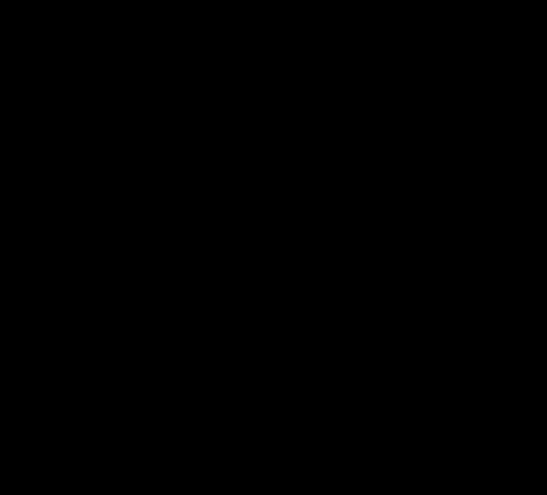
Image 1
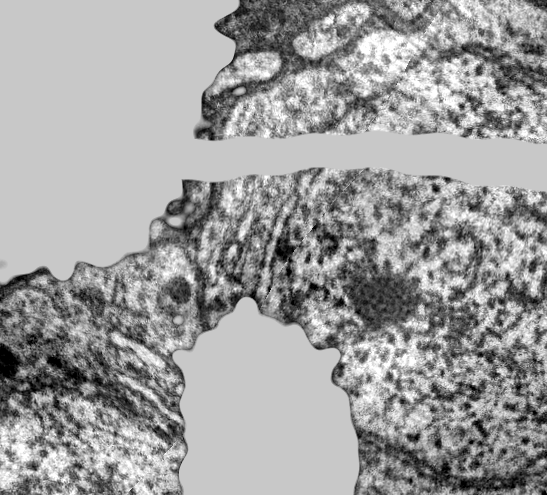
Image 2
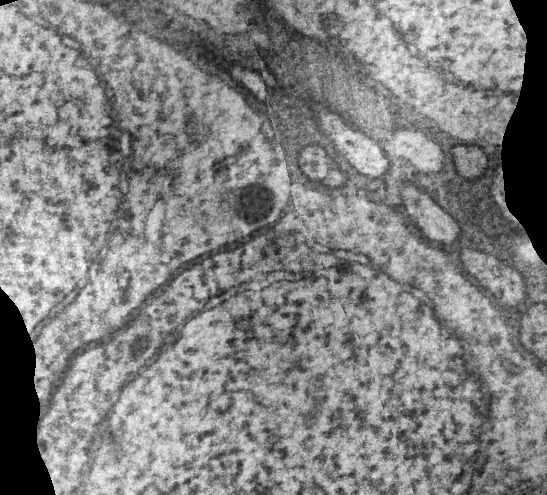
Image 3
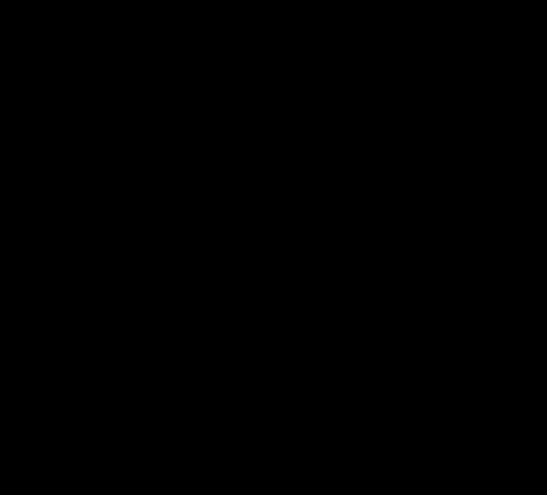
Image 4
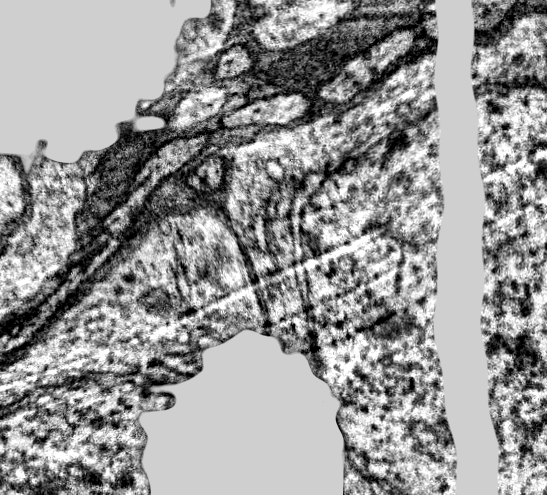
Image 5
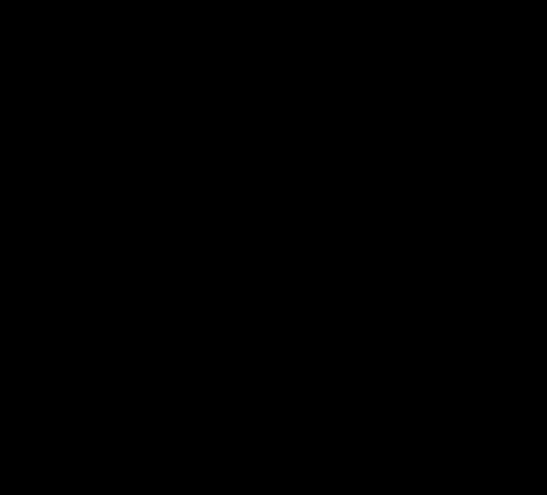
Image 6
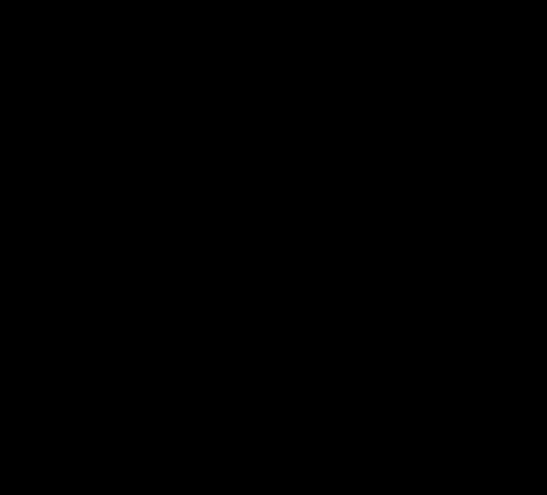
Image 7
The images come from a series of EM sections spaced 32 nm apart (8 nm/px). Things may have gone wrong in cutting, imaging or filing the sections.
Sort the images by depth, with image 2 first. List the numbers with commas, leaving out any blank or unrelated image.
2, 5, 3

